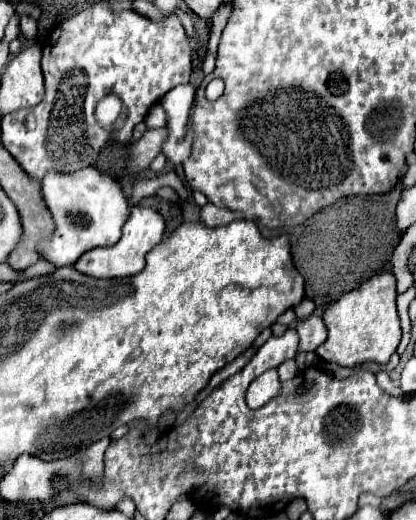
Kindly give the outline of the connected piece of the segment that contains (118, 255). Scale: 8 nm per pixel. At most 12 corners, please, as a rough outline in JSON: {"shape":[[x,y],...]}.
{"shape":[[132,208],[118,244],[84,252],[74,268],[126,278],[162,242],[164,218]]}

